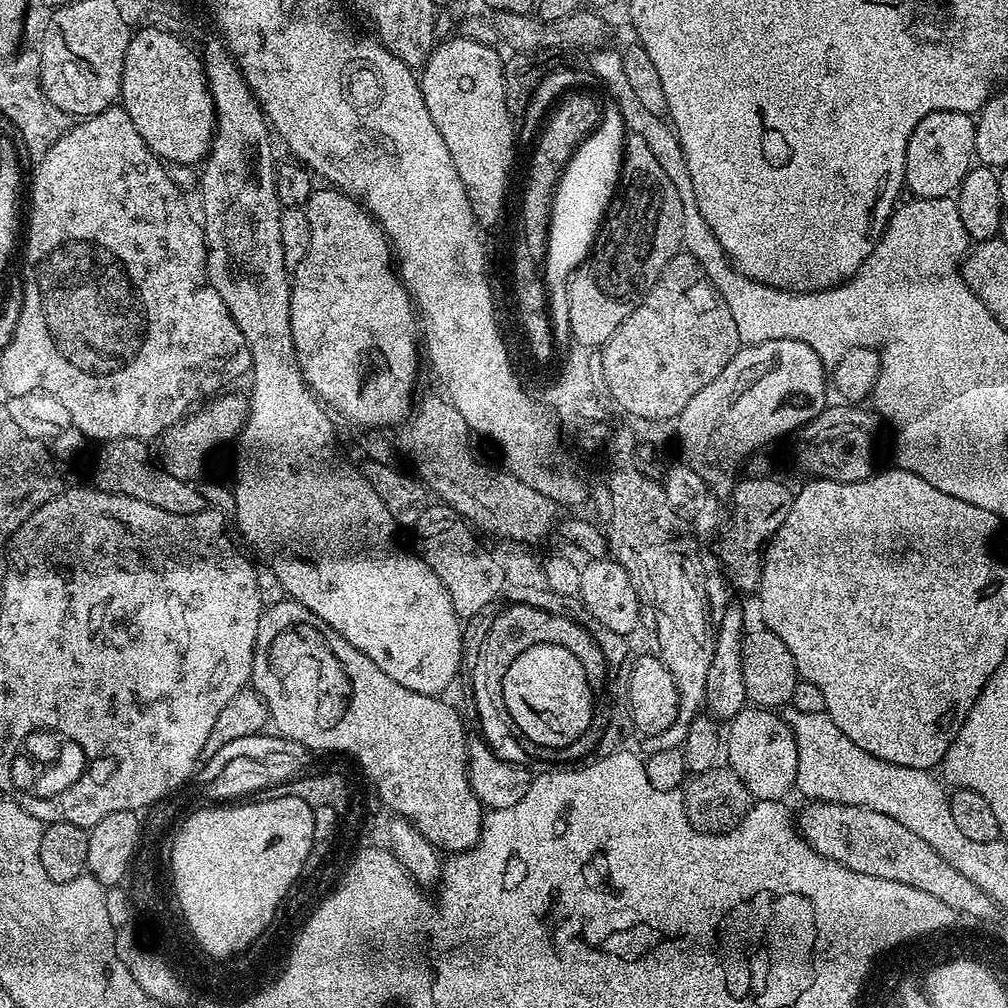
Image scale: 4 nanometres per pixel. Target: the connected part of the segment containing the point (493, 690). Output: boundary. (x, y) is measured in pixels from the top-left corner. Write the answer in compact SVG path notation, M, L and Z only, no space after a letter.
M508 604L499 615L496 616L492 626L483 640L480 641L478 650L478 662L474 665L474 670L470 674L472 680L472 692L476 695L476 704L484 708L487 704L502 701L502 678L506 670L510 670L510 662L522 650L530 650L530 646L539 644L553 644L562 646L582 662L582 670L586 668L596 668L600 676L609 679L610 669L598 642L578 622L566 618L562 614L546 614L546 610L538 610L534 606L525 604Z

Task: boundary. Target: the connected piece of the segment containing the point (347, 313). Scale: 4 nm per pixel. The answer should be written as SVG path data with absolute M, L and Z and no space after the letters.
M331 186L317 187L310 194L310 198L304 203L304 213L310 222L310 250L306 250L306 258L297 264L294 275L291 277L292 297L290 298L290 334L292 335L291 351L296 358L296 364L300 368L300 375L312 389L317 400L327 406L337 417L349 420L357 424L360 430L379 429L399 426L408 419L413 407L412 391L416 388L416 344L418 348L418 312L414 307L414 301L408 295L408 289L404 281L400 279L397 269L394 267L394 253L390 247L389 237L384 235L383 228L373 220L367 208L352 197L347 196L339 188Z

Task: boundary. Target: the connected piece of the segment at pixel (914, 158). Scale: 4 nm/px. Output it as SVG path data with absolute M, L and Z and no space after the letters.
M931 112L914 126L906 146L906 166L904 182L913 197L942 198L952 196L966 178L969 168L973 167L976 147L976 122L966 112Z

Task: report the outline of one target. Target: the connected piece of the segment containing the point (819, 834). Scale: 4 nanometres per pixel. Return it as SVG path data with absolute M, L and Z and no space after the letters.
M818 800L803 806L805 808L801 810L800 816L798 812L798 831L802 839L818 854L858 874L870 874L870 878L886 878L886 882L902 882L902 886L914 886L914 890L923 890L928 896L952 903L953 910L968 911L973 921L988 922L992 915L997 915L996 904L990 894L986 894L986 890L974 886L974 882L970 882L966 874L958 874L958 870L954 870L954 866L950 866L950 862L946 862L946 858L942 858L938 850L931 848L924 839L918 838L914 830L902 826L898 818L890 818L890 814L878 814L878 810L866 810L866 806L846 806L838 802Z

